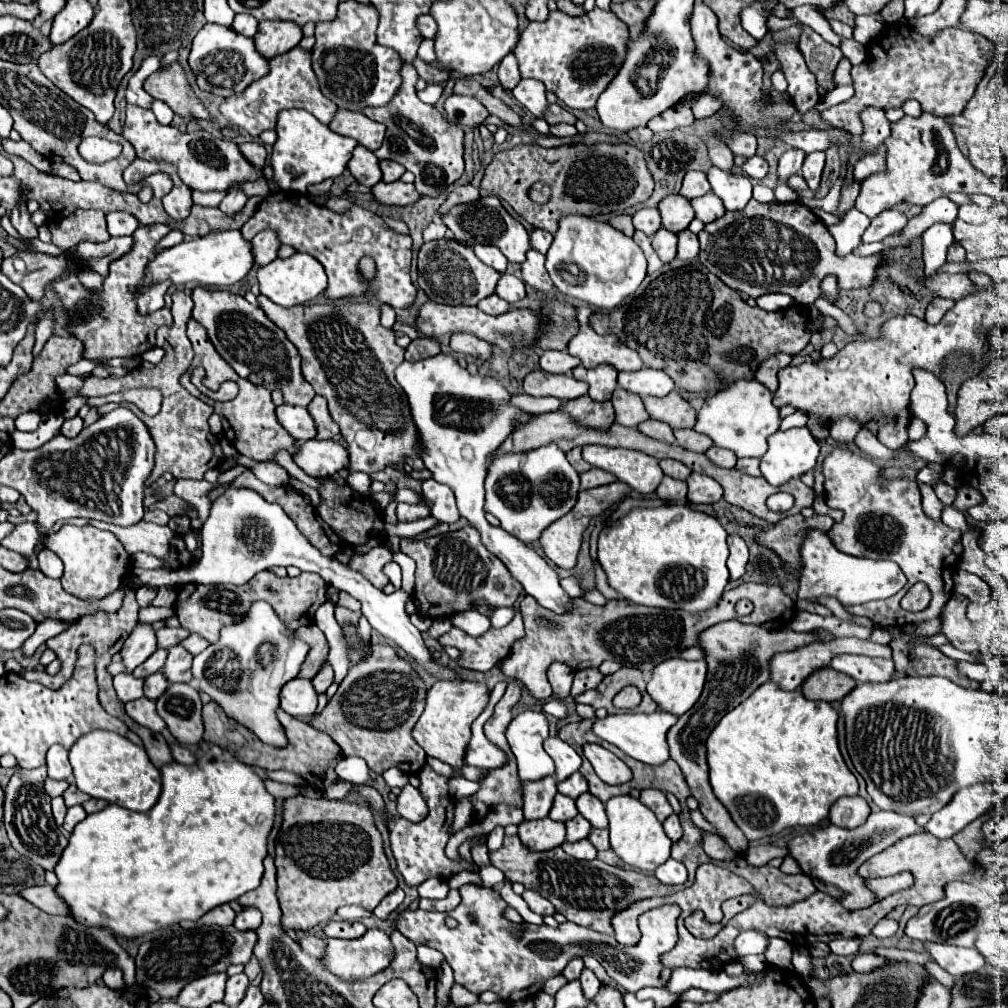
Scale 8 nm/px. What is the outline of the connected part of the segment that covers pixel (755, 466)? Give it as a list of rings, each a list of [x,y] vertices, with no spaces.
[[[739,458],[735,468],[745,472],[745,474],[751,474],[751,476],[761,476],[761,472],[759,472],[759,458]]]

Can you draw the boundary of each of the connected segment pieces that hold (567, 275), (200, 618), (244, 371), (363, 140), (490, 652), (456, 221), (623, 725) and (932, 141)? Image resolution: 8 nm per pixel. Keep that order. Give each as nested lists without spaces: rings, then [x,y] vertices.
[[[565,216],[559,222],[559,230],[553,238],[553,244],[547,252],[547,272],[553,280],[553,284],[567,296],[573,296],[577,300],[583,300],[587,304],[593,304],[601,310],[615,310],[629,294],[633,294],[643,278],[647,276],[647,262],[643,256],[643,250],[623,232],[615,230],[607,222],[597,222],[587,216]]]
[[[263,570],[263,572],[257,572],[243,586],[185,584],[185,586],[177,586],[175,614],[179,618],[179,624],[185,630],[199,634],[209,644],[213,644],[217,642],[221,628],[233,622],[241,622],[241,618],[245,618],[245,614],[249,612],[249,606],[257,600],[265,600],[267,604],[271,604],[277,616],[281,618],[281,622],[285,622],[289,630],[297,630],[299,626],[313,624],[315,610],[327,600],[327,582],[319,574],[313,574],[313,572],[301,572],[297,578],[289,578],[289,576],[279,578],[271,570]]]
[[[195,288],[191,298],[195,302],[193,318],[205,326],[215,350],[241,378],[269,390],[279,388],[283,392],[285,404],[309,404],[313,400],[315,392],[301,374],[301,356],[297,348],[289,342],[285,332],[265,316],[261,308],[249,304],[243,296],[229,290]]]
[[[337,110],[329,128],[341,136],[355,138],[361,146],[365,146],[373,152],[381,146],[383,136],[385,136],[383,124],[377,124],[375,120],[367,118],[361,112],[349,112],[349,110]]]
[[[517,610],[513,620],[505,628],[499,628],[499,630],[491,628],[487,634],[473,638],[453,626],[447,634],[439,636],[439,644],[459,648],[463,654],[467,654],[467,668],[487,672],[497,664],[497,660],[505,658],[513,642],[523,636],[525,636],[523,618],[521,618],[521,612]]]
[[[483,196],[477,204],[467,204],[467,206],[455,206],[445,218],[443,218],[445,226],[453,232],[453,238],[457,242],[463,242],[463,244],[469,244],[469,246],[475,246],[475,244],[493,244],[497,246],[509,262],[517,262],[517,264],[523,264],[525,262],[525,254],[527,250],[531,248],[529,246],[529,232],[527,228],[515,220],[505,208],[503,204],[499,202],[497,196]]]
[[[663,710],[653,714],[609,714],[605,718],[595,718],[593,734],[615,744],[617,748],[621,748],[627,756],[635,760],[641,760],[647,764],[663,764],[669,758],[665,734],[675,722],[677,722],[677,716],[665,714]]]
[[[925,110],[917,118],[903,116],[891,124],[891,136],[883,144],[887,148],[885,174],[873,174],[873,178],[865,178],[865,182],[861,182],[861,194],[855,206],[869,218],[875,218],[879,212],[901,202],[925,206],[953,192],[991,194],[995,198],[1003,192],[961,154],[955,134],[943,116],[925,114]]]

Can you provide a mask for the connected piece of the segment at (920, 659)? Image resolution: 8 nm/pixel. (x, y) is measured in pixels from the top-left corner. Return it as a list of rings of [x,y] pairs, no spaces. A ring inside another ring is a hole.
[[[941,618],[921,622],[914,631],[902,631],[899,638],[893,638],[890,646],[893,650],[893,661],[897,671],[904,671],[909,676],[945,676],[957,682],[963,688],[979,690],[979,682],[967,680],[957,674],[955,660],[941,654],[937,648],[927,643],[916,642],[915,637],[930,637],[941,628]]]

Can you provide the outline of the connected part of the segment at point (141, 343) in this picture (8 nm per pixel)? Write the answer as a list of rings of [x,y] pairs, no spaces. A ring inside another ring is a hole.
[[[165,224],[139,226],[133,234],[135,244],[133,244],[131,252],[127,252],[119,260],[111,262],[109,276],[103,280],[101,296],[95,296],[89,290],[85,290],[75,276],[53,282],[55,292],[59,292],[59,296],[63,300],[63,308],[69,312],[71,334],[85,344],[85,358],[99,360],[99,358],[117,358],[117,356],[123,356],[123,358],[141,356],[145,350],[155,346],[155,330],[159,326],[171,322],[169,308],[161,308],[153,314],[141,316],[137,312],[135,300],[129,294],[141,280],[149,258],[155,256],[157,242],[161,238],[165,238],[165,234],[169,234],[169,230],[171,228]]]

